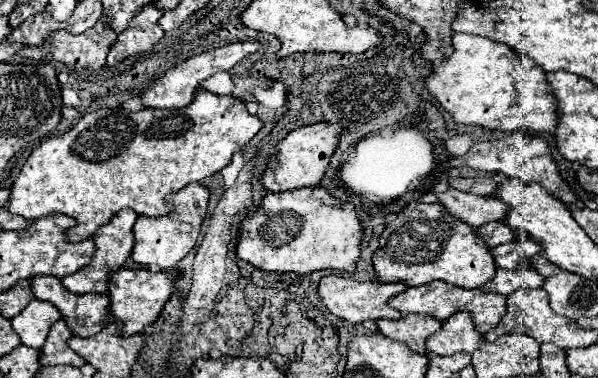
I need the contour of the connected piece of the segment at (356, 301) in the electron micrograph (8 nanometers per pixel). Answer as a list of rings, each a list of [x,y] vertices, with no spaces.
[[[329,275],[323,277],[319,283],[319,295],[323,299],[323,303],[327,305],[327,309],[351,323],[363,323],[367,319],[399,319],[401,313],[393,307],[389,307],[389,299],[395,297],[397,293],[403,293],[407,289],[407,285],[403,283],[381,283],[381,281],[373,281],[373,283],[359,283],[355,279],[349,277],[339,277],[339,275]]]

